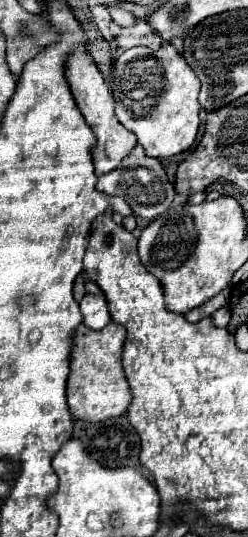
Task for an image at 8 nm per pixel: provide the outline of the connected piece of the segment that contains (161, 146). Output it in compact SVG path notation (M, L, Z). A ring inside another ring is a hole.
M168 41L158 51L146 47L126 49L114 61L112 73L116 117L138 137L148 157L168 159L192 147L200 127L198 77Z

